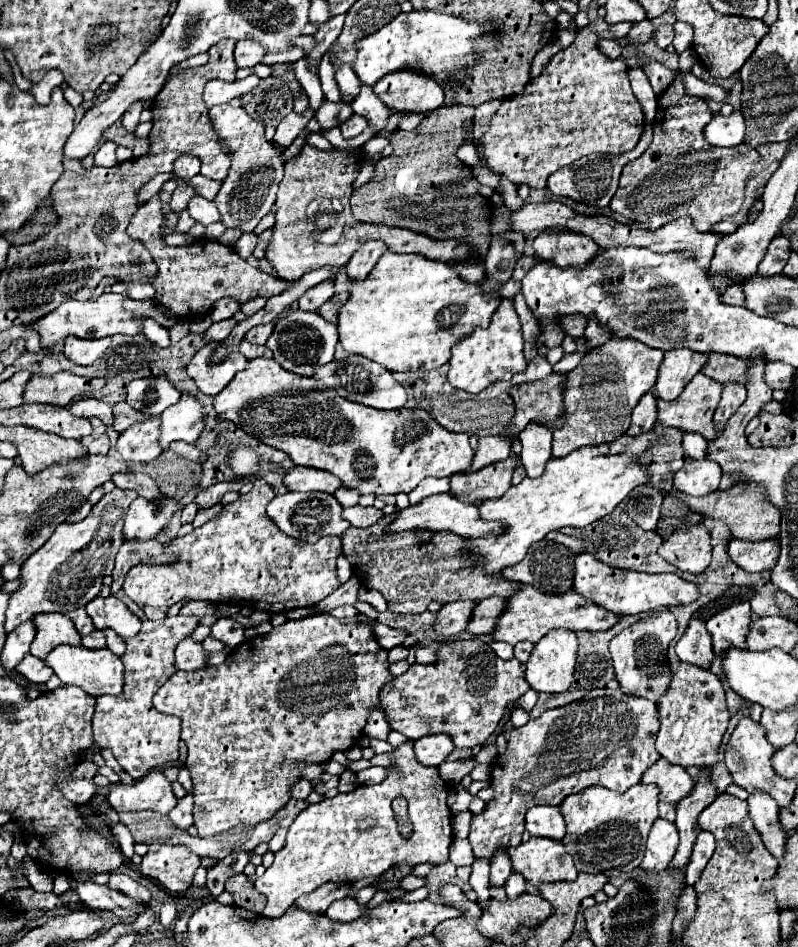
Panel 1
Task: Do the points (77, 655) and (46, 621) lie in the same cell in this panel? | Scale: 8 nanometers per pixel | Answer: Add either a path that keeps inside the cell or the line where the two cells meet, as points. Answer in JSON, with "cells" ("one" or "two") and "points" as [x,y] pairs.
{"cells":"two","points":[[44,660],[49,655],[49,652],[52,652],[53,648],[56,648],[58,645],[81,645]]}

